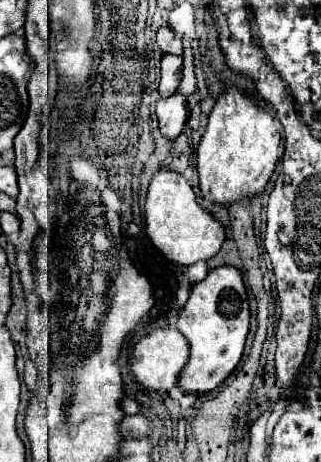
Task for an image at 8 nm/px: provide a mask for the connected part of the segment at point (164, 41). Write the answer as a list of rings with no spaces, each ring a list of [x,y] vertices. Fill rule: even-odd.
[[[162,26],[156,34],[158,38],[158,46],[162,50],[162,54],[182,54],[182,40],[166,26]]]

